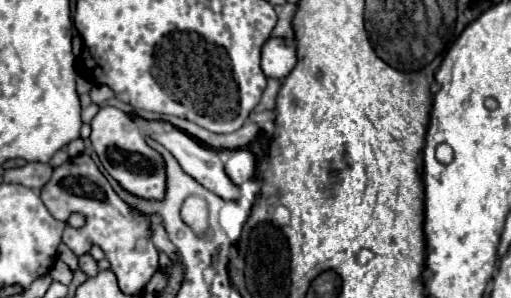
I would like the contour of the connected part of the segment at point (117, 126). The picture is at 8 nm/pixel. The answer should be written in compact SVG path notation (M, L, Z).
M103 106L91 120L91 144L97 152L103 168L119 182L123 190L143 200L163 200L165 198L165 160L159 152L155 152L139 132L133 118L125 112Z

